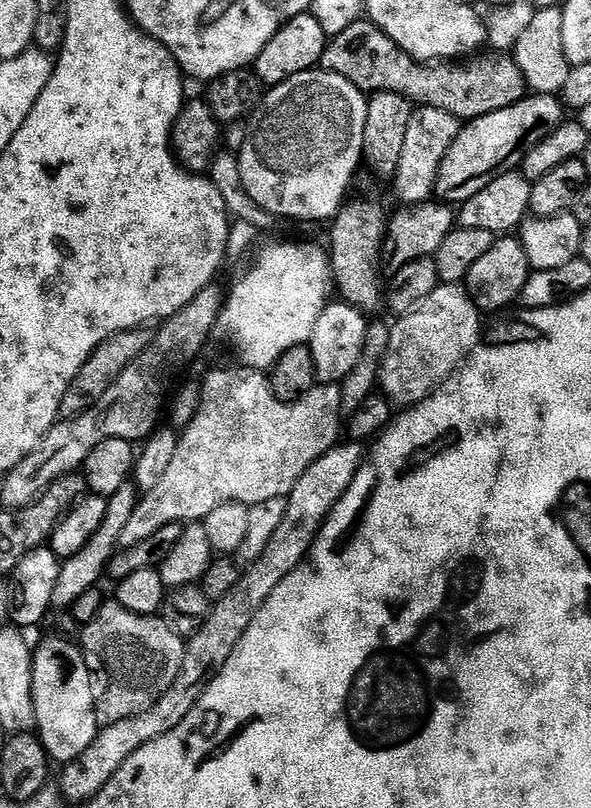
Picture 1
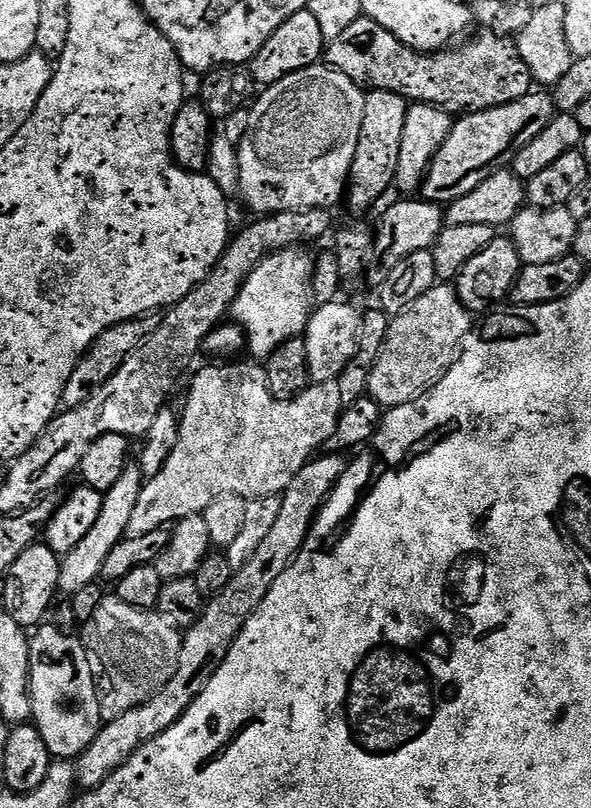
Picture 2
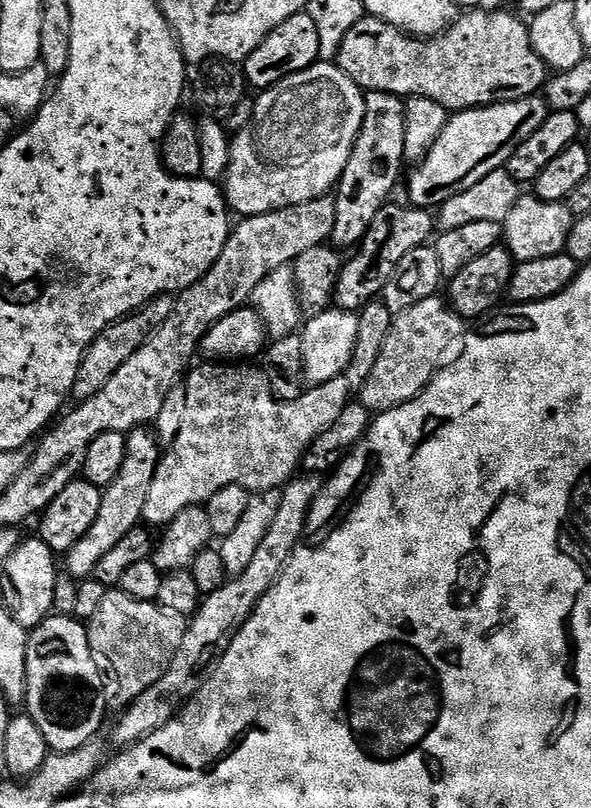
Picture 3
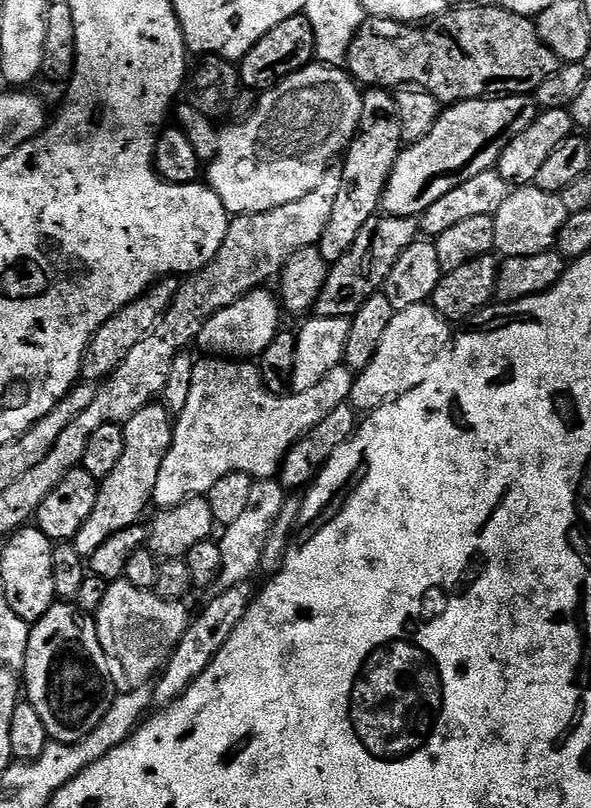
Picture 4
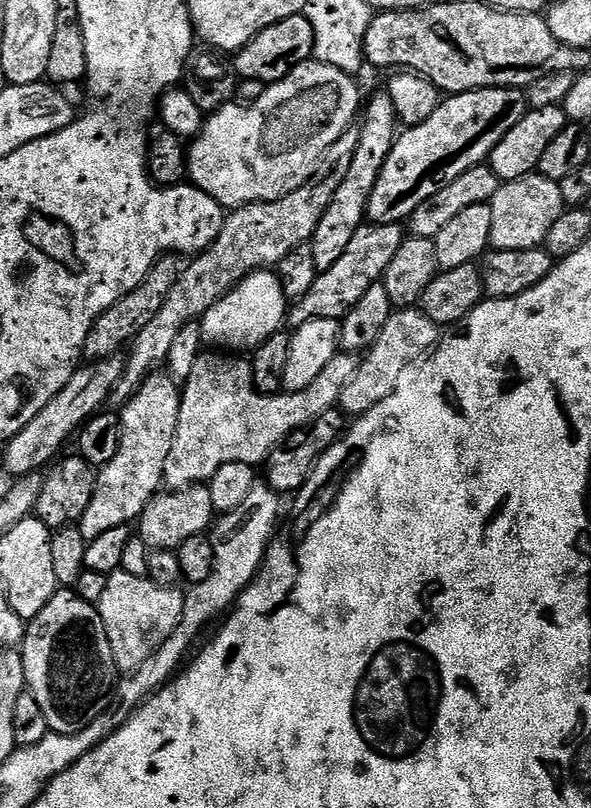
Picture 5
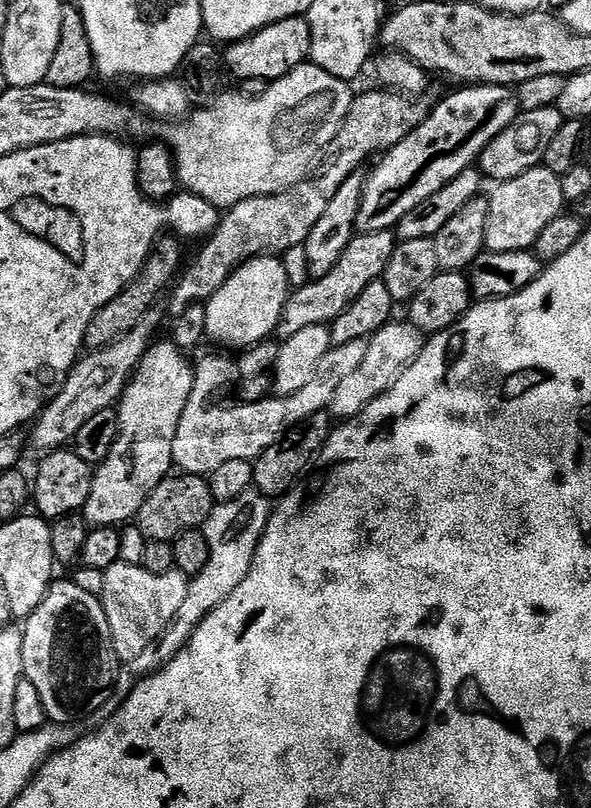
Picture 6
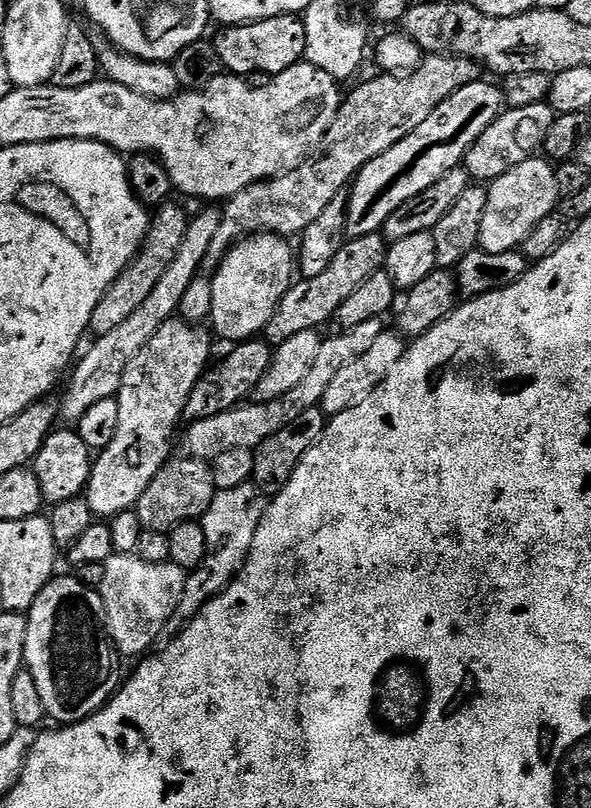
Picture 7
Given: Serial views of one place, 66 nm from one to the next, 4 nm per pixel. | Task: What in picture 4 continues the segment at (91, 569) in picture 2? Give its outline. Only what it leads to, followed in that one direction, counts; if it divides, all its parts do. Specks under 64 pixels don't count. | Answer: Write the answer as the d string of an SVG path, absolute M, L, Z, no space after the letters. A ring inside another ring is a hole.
M163 403L147 404L134 418L122 425L126 438L126 450L122 450L122 459L114 470L102 481L99 481L97 501L90 518L78 530L74 545L80 556L90 557L110 534L118 534L118 530L126 530L126 526L137 523L141 519L144 507L152 504L152 491L158 482L158 470L162 470L162 462L172 445L173 417Z

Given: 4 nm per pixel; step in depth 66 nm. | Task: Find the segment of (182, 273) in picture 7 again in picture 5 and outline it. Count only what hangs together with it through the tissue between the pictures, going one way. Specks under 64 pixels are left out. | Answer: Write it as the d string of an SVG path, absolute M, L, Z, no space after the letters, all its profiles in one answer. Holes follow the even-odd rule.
M119 355L108 360L93 360L77 367L63 390L24 427L3 445L3 471L13 478L31 476L47 469L63 453L64 443L75 437L92 416L109 403L112 391L124 373L125 361ZM85 367L85 368L84 368ZM62 451L62 452L60 452ZM60 452L60 453L59 453ZM42 468L42 469L40 469Z

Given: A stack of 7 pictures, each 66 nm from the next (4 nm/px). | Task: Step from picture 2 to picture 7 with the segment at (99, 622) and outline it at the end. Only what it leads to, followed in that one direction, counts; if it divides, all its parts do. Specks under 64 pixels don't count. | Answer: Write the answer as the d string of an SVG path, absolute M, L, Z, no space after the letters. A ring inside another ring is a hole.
M114 554L103 565L105 573L98 591L104 607L108 638L121 657L143 657L153 647L151 644L155 642L156 635L164 627L169 627L172 615L176 613L184 589L185 569L171 562L146 562L135 554Z

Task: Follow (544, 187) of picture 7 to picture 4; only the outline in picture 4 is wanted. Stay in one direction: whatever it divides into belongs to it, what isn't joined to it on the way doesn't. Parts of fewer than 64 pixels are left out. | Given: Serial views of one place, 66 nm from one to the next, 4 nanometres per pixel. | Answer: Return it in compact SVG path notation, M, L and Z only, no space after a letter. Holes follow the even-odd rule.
M535 186L513 187L506 202L498 206L494 217L495 251L501 257L529 256L553 251L567 217L568 211L566 206L562 206L559 194Z

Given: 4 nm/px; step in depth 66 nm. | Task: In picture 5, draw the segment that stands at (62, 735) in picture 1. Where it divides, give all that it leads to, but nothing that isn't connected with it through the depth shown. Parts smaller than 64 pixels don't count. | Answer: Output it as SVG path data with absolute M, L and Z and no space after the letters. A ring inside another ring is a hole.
M71 587L57 590L40 613L27 621L22 655L27 691L42 706L51 731L74 734L112 704L118 673L99 607L84 601Z

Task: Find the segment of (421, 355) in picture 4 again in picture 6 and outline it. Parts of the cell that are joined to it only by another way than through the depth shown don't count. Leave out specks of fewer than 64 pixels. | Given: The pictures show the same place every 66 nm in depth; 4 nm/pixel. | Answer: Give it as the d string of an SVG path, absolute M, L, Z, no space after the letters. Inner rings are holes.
M389 322L382 326L368 340L366 358L358 365L358 370L346 374L338 382L338 386L332 394L330 412L336 418L351 418L359 416L360 411L370 402L374 402L379 396L388 391L388 387L400 377L408 365L413 364L424 349L426 343L425 333L419 332L413 324L407 322Z

